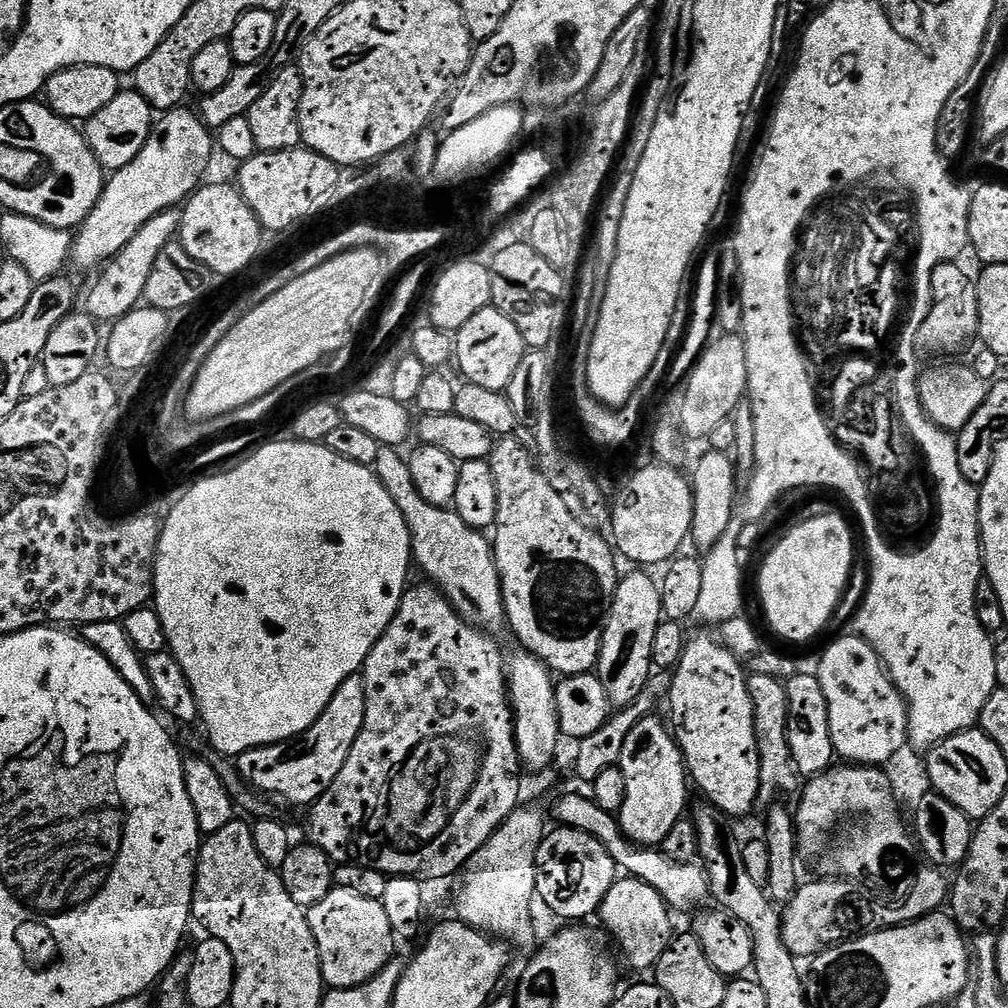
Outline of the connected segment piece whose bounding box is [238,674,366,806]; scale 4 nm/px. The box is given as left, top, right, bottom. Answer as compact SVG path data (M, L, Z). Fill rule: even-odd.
M357 674L346 678L346 682L342 682L342 686L338 686L334 698L330 698L326 710L322 710L322 714L316 719L314 726L306 729L304 735L299 737L291 747L287 743L263 744L261 748L252 748L249 752L242 753L238 758L239 779L243 783L245 780L248 783L245 785L251 786L257 793L269 792L270 795L281 796L282 799L289 800L292 804L311 806L330 786L330 782L334 782L334 778L338 778L338 770L342 770L342 766L346 766L346 758L350 758L350 749L354 747L354 742L358 742L358 734L362 734L362 726L365 722L366 686L363 675Z

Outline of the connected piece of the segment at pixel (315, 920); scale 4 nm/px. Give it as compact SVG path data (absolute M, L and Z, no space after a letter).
M333 887L322 902L307 909L310 930L318 942L324 983L329 989L353 988L378 974L394 958L398 938L390 930L380 901L362 898L354 890Z

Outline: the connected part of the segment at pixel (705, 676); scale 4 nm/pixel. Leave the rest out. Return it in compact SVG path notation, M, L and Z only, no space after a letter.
M696 636L693 640L691 637L685 643L680 663L671 673L670 724L691 783L704 791L703 799L707 803L721 808L725 816L737 818L756 808L762 748L756 739L745 665L741 657L712 636Z

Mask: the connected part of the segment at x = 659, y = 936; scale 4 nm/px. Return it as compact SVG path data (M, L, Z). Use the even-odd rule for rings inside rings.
M620 878L600 904L598 919L604 923L603 931L611 937L614 944L616 939L616 944L620 947L621 954L628 959L630 967L652 970L674 935L672 920L668 915L670 909L658 894L658 890L654 890L654 886L641 880Z

